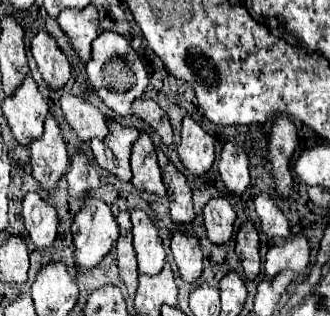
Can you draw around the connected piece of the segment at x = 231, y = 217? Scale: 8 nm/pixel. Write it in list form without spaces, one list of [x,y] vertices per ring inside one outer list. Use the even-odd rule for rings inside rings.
[[[214,197],[206,203],[202,211],[202,221],[204,221],[206,237],[214,245],[224,245],[234,231],[236,213],[226,197]]]

